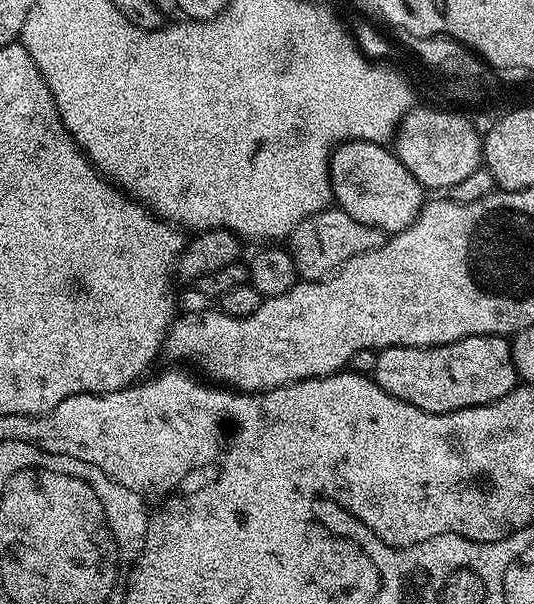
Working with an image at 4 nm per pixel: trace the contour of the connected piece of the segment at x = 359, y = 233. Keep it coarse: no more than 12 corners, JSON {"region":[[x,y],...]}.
{"region":[[337,206],[288,237],[303,281],[325,280],[387,238]]}

